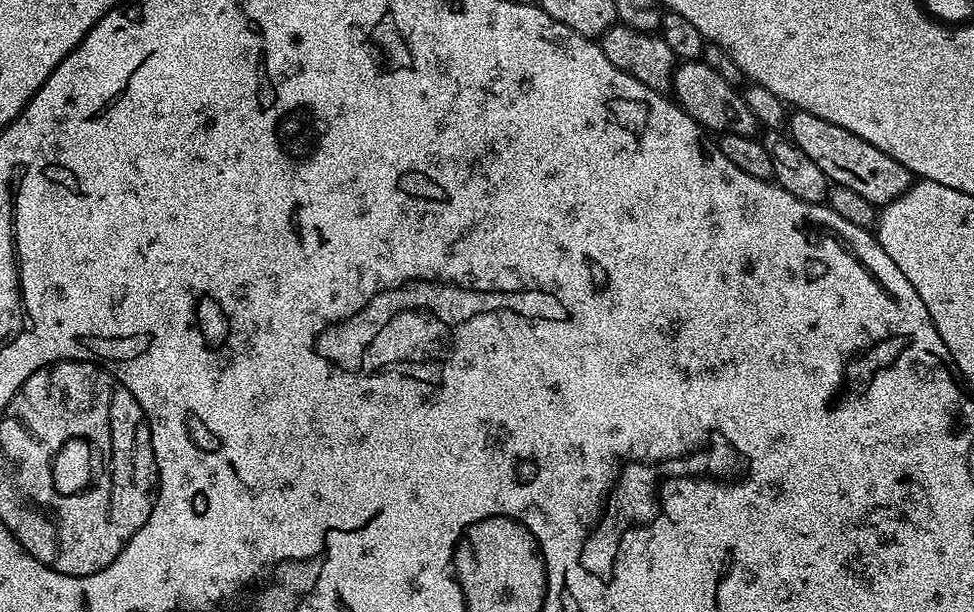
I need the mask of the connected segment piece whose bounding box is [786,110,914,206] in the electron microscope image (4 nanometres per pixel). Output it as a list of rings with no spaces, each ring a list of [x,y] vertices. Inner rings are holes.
[[[799,110],[793,111],[787,117],[787,135],[796,143],[802,154],[810,157],[810,162],[826,174],[833,185],[850,186],[854,194],[862,194],[866,202],[877,206],[889,204],[904,194],[904,191],[914,182],[913,174],[902,166],[902,162],[894,162],[890,154],[882,154],[870,142],[858,138],[858,134],[850,134],[842,126],[834,122],[826,122],[826,118],[818,118],[818,114],[810,114]]]

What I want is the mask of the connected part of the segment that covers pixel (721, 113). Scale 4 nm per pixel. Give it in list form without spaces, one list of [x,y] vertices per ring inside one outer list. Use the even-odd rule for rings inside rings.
[[[703,59],[677,63],[672,73],[670,92],[684,112],[690,114],[690,118],[694,118],[696,123],[709,133],[729,132],[743,136],[757,135],[757,120],[750,112],[750,107],[738,91],[737,85],[726,82],[726,78],[722,78],[722,74],[718,74],[718,70],[710,70],[710,66],[705,64]]]

